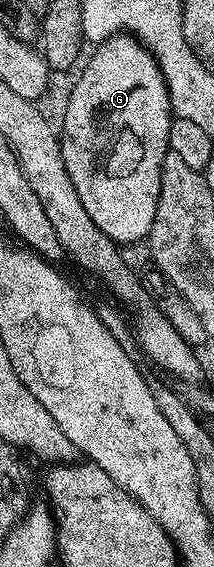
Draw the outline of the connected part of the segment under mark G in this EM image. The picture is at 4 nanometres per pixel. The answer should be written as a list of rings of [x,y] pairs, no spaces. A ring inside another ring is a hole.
[[[127,33],[112,35],[104,42],[95,44],[93,51],[96,52],[89,57],[84,72],[77,77],[76,84],[73,85],[72,92],[68,95],[68,104],[64,107],[64,131],[62,127],[62,134],[59,136],[62,161],[66,165],[66,173],[70,177],[70,181],[78,193],[78,201],[82,201],[82,209],[86,209],[86,213],[90,213],[90,221],[94,221],[94,225],[98,225],[98,229],[102,229],[102,233],[106,233],[106,237],[110,237],[118,245],[136,243],[139,239],[141,242],[147,240],[148,230],[154,221],[154,213],[158,209],[162,161],[169,152],[168,138],[170,137],[170,125],[174,116],[168,100],[168,84],[165,83],[164,75],[160,71],[160,66],[156,64],[152,52],[134,35]]]

